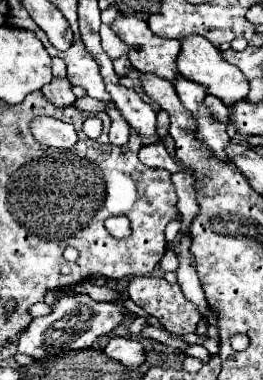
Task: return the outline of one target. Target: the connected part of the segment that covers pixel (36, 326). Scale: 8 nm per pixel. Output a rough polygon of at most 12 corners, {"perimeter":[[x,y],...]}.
{"perimeter":[[66,295],[36,317],[18,353],[46,359],[88,349],[124,313],[118,303]]}

